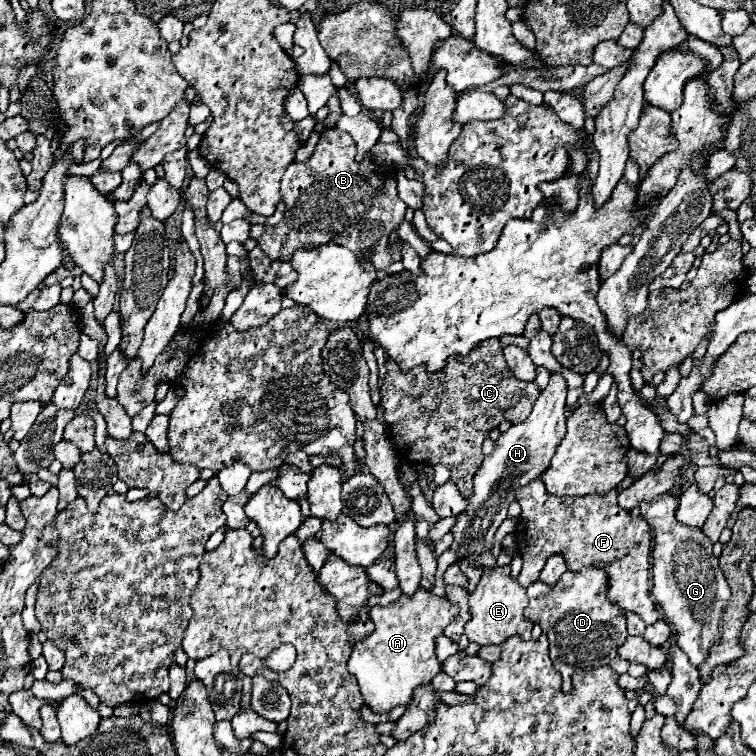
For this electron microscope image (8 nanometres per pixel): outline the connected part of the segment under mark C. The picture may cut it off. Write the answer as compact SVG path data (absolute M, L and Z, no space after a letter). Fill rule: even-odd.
M485 340L469 356L451 356L439 372L427 372L421 366L415 366L409 372L403 372L395 360L385 362L385 378L381 384L381 402L383 418L395 438L395 448L405 464L443 464L451 470L451 482L459 488L461 496L469 496L473 492L473 476L483 460L482 446L493 428L507 420L512 424L521 423L529 416L539 388L533 382L523 382L509 372L509 366L503 358L503 346L499 340Z

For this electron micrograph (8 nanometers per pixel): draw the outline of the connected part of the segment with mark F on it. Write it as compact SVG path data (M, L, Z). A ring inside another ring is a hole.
M537 478L517 490L516 501L523 508L515 528L517 550L523 558L523 570L517 580L523 588L539 580L539 572L549 556L559 554L565 558L569 570L581 570L589 564L605 568L609 580L609 602L617 604L623 612L641 616L645 624L655 624L661 618L661 610L649 590L651 528L643 516L633 518L627 510L619 508L617 488L607 494L553 496L545 490L541 478Z

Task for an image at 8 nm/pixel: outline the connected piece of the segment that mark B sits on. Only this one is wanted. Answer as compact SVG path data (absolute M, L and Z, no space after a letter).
M329 128L329 130L323 130L323 132L321 132L321 138L319 138L319 142L317 142L313 154L311 154L305 162L291 162L291 164L287 166L287 170L285 170L285 174L283 174L283 180L281 180L281 194L283 194L285 214L283 214L283 220L281 220L279 224L267 226L267 232L259 238L259 246L261 246L261 250L263 250L265 254L269 254L269 256L273 256L273 258L277 258L277 260L289 262L299 248L315 248L315 246L321 246L321 244L339 244L339 246L349 248L359 260L369 260L369 262L377 268L377 272L385 272L393 262L401 260L401 254L395 254L395 252L389 248L389 236L391 236L391 232L397 230L399 224L405 220L405 210L407 210L405 202L401 202L399 196L397 196L397 178L395 178L395 174L393 174L393 168L375 164L375 162L371 160L371 154L365 154L365 160L357 164L357 162L353 160L355 152L357 152L355 142L353 142L353 138L351 138L347 132L341 132L341 130L337 130L337 128Z

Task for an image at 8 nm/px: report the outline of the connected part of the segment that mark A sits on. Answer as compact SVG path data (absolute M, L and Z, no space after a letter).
M419 588L413 596L401 596L391 606L373 606L369 618L375 624L375 632L353 646L349 658L349 672L357 678L365 704L377 712L391 712L395 706L409 704L417 686L429 684L441 670L441 662L435 656L435 638L457 616L459 608L447 598L439 598L425 588Z

